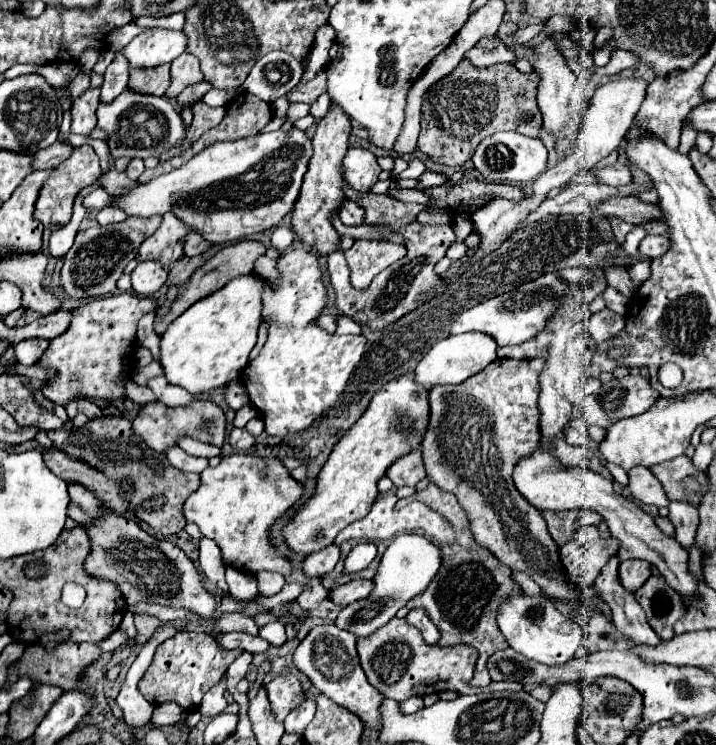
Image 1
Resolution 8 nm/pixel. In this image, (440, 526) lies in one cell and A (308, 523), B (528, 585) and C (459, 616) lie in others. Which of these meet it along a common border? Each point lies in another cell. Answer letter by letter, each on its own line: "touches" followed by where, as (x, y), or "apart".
A: touches (356, 520)
B: apart
C: touches (441, 516)

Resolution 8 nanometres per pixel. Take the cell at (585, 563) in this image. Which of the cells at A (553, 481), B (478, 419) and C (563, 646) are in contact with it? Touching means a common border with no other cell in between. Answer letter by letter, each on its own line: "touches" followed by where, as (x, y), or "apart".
A: touches (617, 542)
B: touches (565, 575)
C: apart

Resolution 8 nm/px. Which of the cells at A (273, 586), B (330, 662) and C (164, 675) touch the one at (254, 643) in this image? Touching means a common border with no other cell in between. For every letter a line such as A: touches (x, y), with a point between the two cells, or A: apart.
A: apart
B: apart
C: touches (232, 648)

